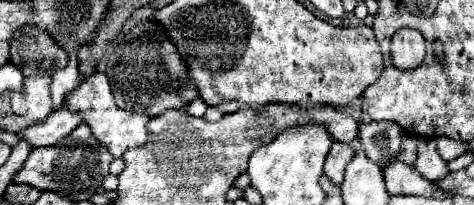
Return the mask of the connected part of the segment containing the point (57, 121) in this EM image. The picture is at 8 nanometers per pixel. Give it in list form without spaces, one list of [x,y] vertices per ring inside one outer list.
[[[62,106],[62,110],[52,112],[42,124],[28,126],[20,130],[16,136],[20,140],[26,140],[32,148],[56,146],[62,138],[66,138],[80,124],[82,124],[80,114],[72,114],[66,106]]]

